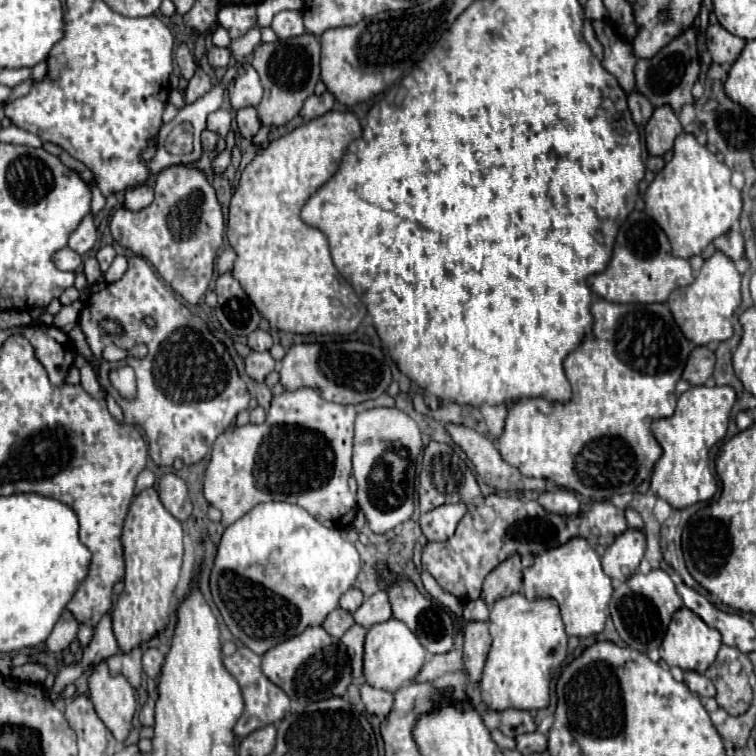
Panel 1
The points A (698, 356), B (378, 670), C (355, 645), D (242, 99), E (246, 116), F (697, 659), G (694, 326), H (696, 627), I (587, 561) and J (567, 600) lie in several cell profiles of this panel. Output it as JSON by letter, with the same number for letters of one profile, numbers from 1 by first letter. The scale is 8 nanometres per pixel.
{"A":1,"B":2,"C":3,"D":4,"E":5,"F":6,"G":7,"H":6,"I":8,"J":8}

